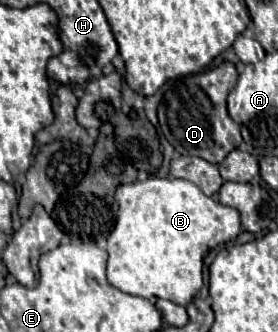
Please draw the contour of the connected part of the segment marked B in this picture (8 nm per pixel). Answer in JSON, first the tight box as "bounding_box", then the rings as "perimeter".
{"bounding_box":[107,174,241,306],"perimeter":[[[149,174],[145,182],[121,184],[115,192],[119,216],[107,238],[107,280],[125,294],[165,298],[187,306],[203,286],[205,254],[241,232],[239,212],[205,196],[193,182]]]}

